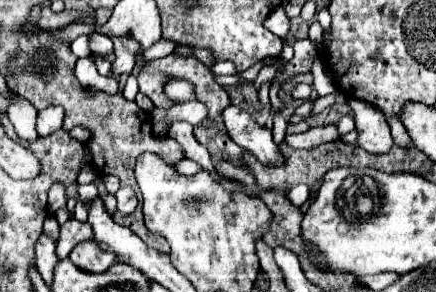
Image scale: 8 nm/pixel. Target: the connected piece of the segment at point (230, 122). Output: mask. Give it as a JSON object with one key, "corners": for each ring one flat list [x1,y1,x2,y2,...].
{"corners":[[230,105,224,109,222,117,224,117,224,125,230,139,242,149,250,151,260,163,280,165,284,161,278,151,278,145,272,139,272,131,256,125,250,113]]}

